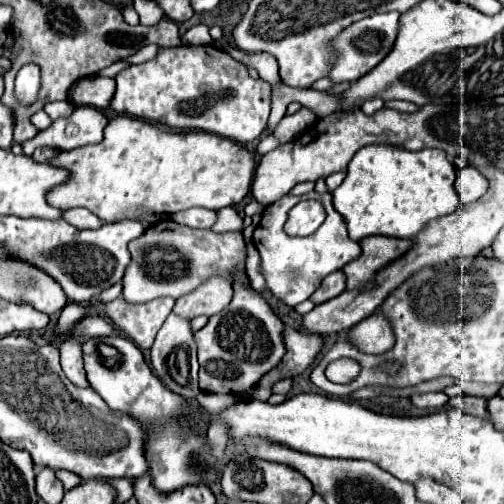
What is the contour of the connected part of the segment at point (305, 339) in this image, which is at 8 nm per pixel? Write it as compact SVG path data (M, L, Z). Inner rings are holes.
M286 327L284 329L284 341L286 341L286 355L280 361L278 367L274 367L268 375L262 377L258 383L258 393L254 399L266 401L272 395L271 387L280 379L292 379L296 375L302 375L316 359L316 355L322 351L324 339L320 335L304 335L296 329Z

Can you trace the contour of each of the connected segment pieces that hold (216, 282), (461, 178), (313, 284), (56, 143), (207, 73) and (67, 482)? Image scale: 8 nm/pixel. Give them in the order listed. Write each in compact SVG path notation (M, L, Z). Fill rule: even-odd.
M212 277L206 283L202 283L194 293L184 295L176 299L174 313L184 319L194 319L198 315L216 315L222 311L232 299L232 287L228 279Z
M464 167L456 171L454 187L460 195L460 203L466 205L474 203L476 199L480 199L480 195L484 195L484 189L488 189L488 181L474 167Z
M314 191L300 195L300 197L284 195L282 199L278 199L276 203L272 203L264 209L262 221L254 231L254 245L260 253L260 271L266 279L266 289L276 299L286 303L288 307L294 307L294 305L306 301L316 291L316 287L320 287L320 283L326 275L330 275L332 271L340 271L346 263L358 259L362 253L360 245L352 243L348 239L348 233L344 229L344 219L340 219L340 215L336 215L336 211L332 211L332 199L330 197L332 197L330 193L320 195ZM302 199L320 201L326 209L326 221L310 237L288 237L284 233L286 213L292 205L296 205Z
M74 107L72 115L56 119L48 129L40 131L34 139L22 145L24 155L32 155L36 147L54 147L54 149L76 149L102 141L104 127L108 117L96 107Z
M212 45L158 49L154 59L126 67L114 81L116 91L110 109L116 113L158 121L174 129L208 131L240 145L252 143L262 135L272 109L270 85L250 77L246 65Z
M58 471L58 475L60 475L60 481L64 483L64 489L66 489L66 491L70 491L70 489L78 487L78 485L84 481L80 475L70 473L70 471Z

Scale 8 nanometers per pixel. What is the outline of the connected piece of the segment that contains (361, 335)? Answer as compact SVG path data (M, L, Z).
M370 315L348 331L348 341L362 353L384 353L394 345L394 335L388 319L380 315Z

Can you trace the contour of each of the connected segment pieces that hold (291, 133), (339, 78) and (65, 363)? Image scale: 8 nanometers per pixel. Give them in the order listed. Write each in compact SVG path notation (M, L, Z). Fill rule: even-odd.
M302 107L298 113L286 115L286 117L280 121L280 125L274 129L274 137L280 141L280 145L290 143L290 141L296 139L306 127L310 127L310 125L314 123L314 119L316 119L316 115L314 115L310 109Z
M392 11L392 13L378 13L372 17L366 17L362 21L352 23L350 27L346 27L342 33L336 35L336 43L332 43L334 49L334 57L338 57L328 73L328 77L334 83L344 83L344 81L354 81L360 79L362 75L366 75L370 69L374 69L390 51L398 33L398 19L400 13Z
M68 337L60 345L60 364L66 377L76 385L76 387L90 387L82 363L82 351L80 351L80 341L76 337Z

